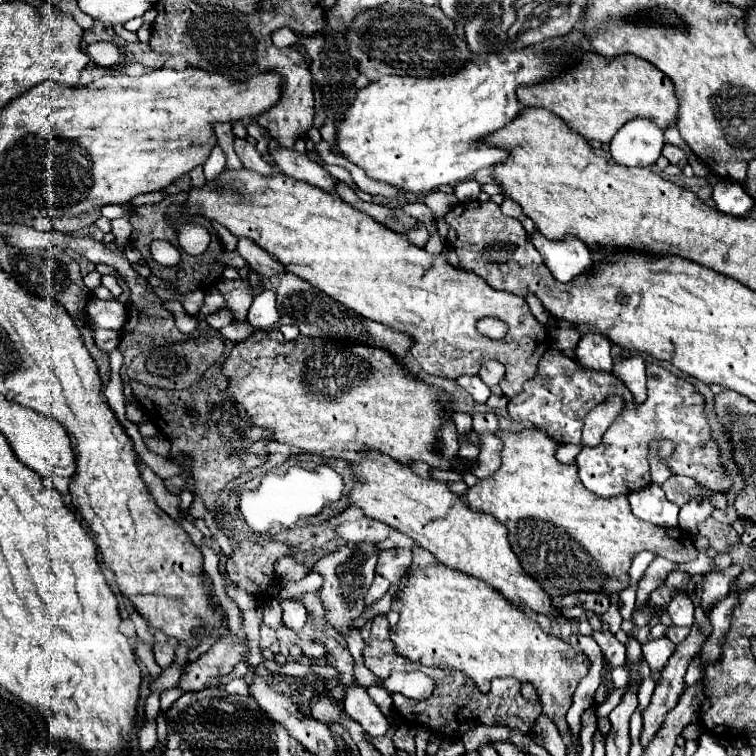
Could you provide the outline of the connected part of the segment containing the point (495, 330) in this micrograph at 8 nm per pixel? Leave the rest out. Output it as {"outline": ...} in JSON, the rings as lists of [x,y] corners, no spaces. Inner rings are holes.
{"outline":[[[481,318],[477,322],[477,328],[479,328],[479,332],[483,332],[489,338],[503,338],[507,334],[507,324],[503,324],[501,320],[495,320],[495,318]]]}

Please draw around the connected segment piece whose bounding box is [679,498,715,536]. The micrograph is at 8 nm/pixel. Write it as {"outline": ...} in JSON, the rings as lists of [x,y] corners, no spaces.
{"outline":[[[697,498],[693,502],[687,502],[683,508],[681,508],[681,520],[679,520],[679,526],[683,530],[687,530],[691,536],[697,536],[695,532],[695,526],[705,522],[711,512],[713,512],[713,504],[707,500],[707,498]]]}

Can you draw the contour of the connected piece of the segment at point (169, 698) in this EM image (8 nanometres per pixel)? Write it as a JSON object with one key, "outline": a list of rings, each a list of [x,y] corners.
{"outline":[[[169,688],[169,690],[165,690],[163,694],[161,694],[161,710],[165,712],[179,696],[181,696],[183,692],[181,690],[177,690],[177,688]]]}

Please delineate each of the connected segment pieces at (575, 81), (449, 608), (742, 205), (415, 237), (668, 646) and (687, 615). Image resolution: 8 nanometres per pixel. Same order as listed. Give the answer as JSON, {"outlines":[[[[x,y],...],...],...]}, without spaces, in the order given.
{"outlines":[[[[581,54],[577,70],[559,76],[555,82],[517,88],[517,98],[527,108],[545,108],[557,114],[587,140],[599,140],[603,144],[609,144],[617,130],[633,118],[647,118],[665,130],[677,124],[679,110],[673,82],[653,64],[637,56],[605,58],[599,54]]],[[[435,564],[429,568],[415,568],[409,570],[409,576],[403,580],[401,588],[397,590],[397,604],[399,604],[399,624],[397,630],[391,634],[395,642],[397,654],[409,658],[411,662],[419,662],[423,666],[433,668],[455,668],[467,674],[479,690],[489,690],[491,678],[513,676],[519,682],[529,682],[535,686],[537,696],[543,704],[543,714],[559,728],[561,734],[567,734],[565,712],[571,706],[573,692],[580,680],[584,678],[591,666],[589,658],[575,648],[571,648],[561,638],[545,634],[539,624],[531,622],[517,606],[509,606],[497,590],[485,586],[479,578],[469,578],[469,574],[461,574],[457,570],[449,570],[447,566]]],[[[729,178],[719,180],[713,186],[713,200],[719,212],[733,216],[745,216],[753,208],[753,198],[743,190],[743,186],[737,186]]],[[[417,220],[417,230],[409,230],[409,240],[413,242],[413,244],[417,244],[417,247],[424,248],[425,242],[427,242],[427,238],[429,238],[429,232],[427,232],[427,228],[423,226],[423,222],[419,222]]],[[[661,636],[659,640],[649,640],[647,644],[643,644],[643,658],[649,662],[651,670],[663,670],[673,650],[675,644],[667,636]]],[[[675,594],[671,604],[667,606],[667,614],[671,616],[675,626],[691,626],[693,624],[693,602],[689,600],[689,596],[683,594]]]]}

